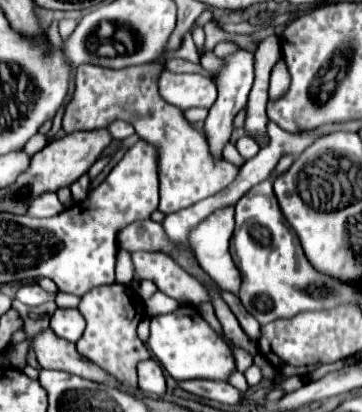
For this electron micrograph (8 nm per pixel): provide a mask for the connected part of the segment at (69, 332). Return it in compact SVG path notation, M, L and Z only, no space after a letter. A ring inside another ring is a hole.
M57 308L51 316L51 330L69 342L77 342L85 330L85 318L77 308Z

